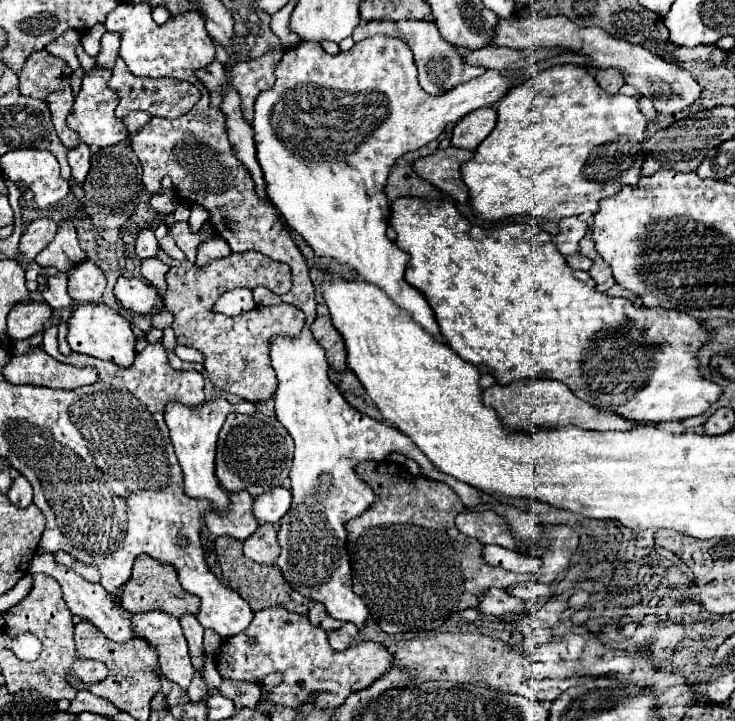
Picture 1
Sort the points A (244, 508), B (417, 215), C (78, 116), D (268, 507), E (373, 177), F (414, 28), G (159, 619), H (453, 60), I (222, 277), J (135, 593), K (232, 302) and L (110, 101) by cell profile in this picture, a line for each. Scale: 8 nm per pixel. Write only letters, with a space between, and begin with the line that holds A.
A
B
C L
D
E
F H
G
I
J
K

